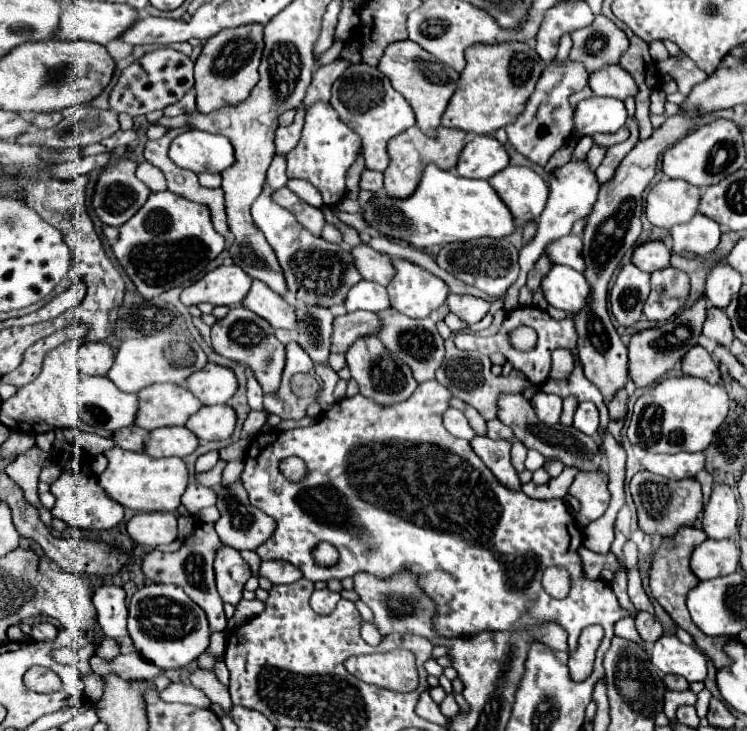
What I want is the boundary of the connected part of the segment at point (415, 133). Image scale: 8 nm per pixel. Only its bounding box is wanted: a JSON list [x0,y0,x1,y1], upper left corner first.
[385,127,465,199]

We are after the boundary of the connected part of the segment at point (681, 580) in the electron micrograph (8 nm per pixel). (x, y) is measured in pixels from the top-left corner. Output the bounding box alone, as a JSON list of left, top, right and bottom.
[649,527,731,669]

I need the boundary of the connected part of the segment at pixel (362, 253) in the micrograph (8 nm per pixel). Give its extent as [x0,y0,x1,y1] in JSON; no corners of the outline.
[349,245,393,285]

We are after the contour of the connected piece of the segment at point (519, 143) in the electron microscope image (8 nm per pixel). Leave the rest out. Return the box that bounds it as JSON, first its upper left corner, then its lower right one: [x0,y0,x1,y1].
[505,61,589,167]

